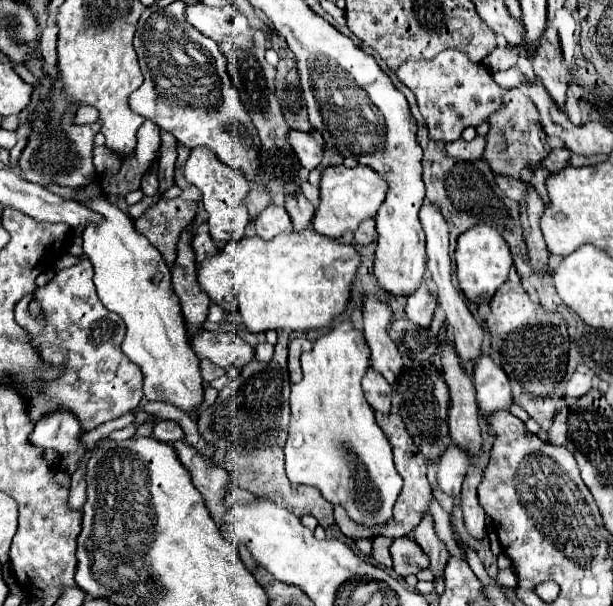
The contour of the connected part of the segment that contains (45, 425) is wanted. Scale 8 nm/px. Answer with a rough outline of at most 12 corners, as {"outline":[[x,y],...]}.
{"outline":[[57,411],[41,419],[29,443],[63,455],[73,473],[87,449],[81,425],[71,413]]}

